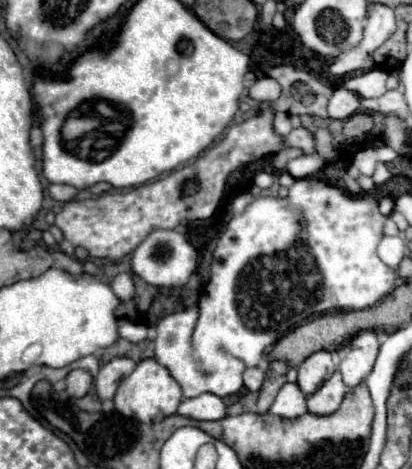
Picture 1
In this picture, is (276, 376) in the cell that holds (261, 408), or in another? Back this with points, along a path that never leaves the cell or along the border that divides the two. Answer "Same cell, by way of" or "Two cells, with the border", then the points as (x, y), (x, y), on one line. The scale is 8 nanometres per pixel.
Same cell, by way of (267, 392)

